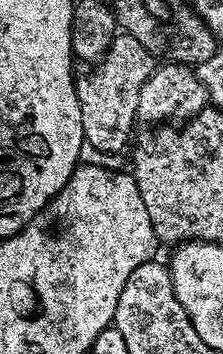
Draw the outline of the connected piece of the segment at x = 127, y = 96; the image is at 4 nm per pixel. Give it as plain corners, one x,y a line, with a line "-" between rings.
122,31
114,36
98,67
98,73
86,73
83,77
81,74
74,83
80,103
82,135
85,144
96,152
118,153
126,145
130,124
138,117
140,87
153,75
156,57
139,40

